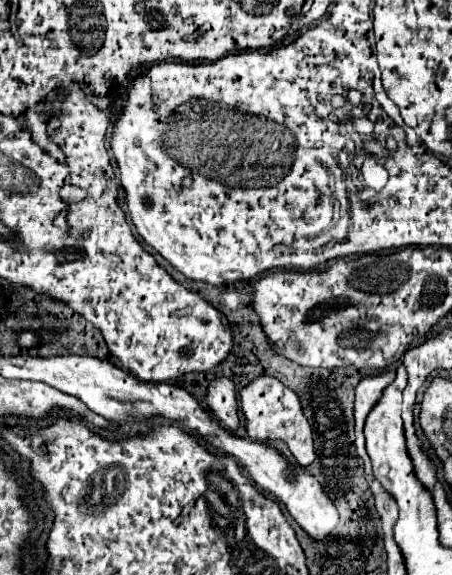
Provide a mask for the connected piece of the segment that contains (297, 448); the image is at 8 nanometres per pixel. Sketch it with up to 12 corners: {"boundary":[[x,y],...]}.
{"boundary":[[260,374],[240,390],[252,440],[314,462],[299,396]]}

